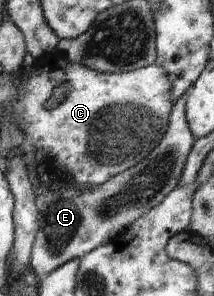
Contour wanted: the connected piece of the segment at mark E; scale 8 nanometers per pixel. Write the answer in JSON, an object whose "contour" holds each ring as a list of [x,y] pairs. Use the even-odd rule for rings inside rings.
{"contour":[[[187,92],[175,100],[169,115],[167,132],[157,148],[149,152],[141,162],[109,178],[98,188],[80,188],[76,184],[69,184],[68,188],[50,191],[48,184],[54,179],[52,171],[47,169],[45,162],[37,166],[41,185],[39,194],[35,194],[39,230],[30,255],[31,272],[35,275],[49,274],[62,264],[81,258],[94,248],[126,234],[135,220],[161,204],[165,196],[181,182],[189,150],[196,141],[187,122],[186,102]]]}

